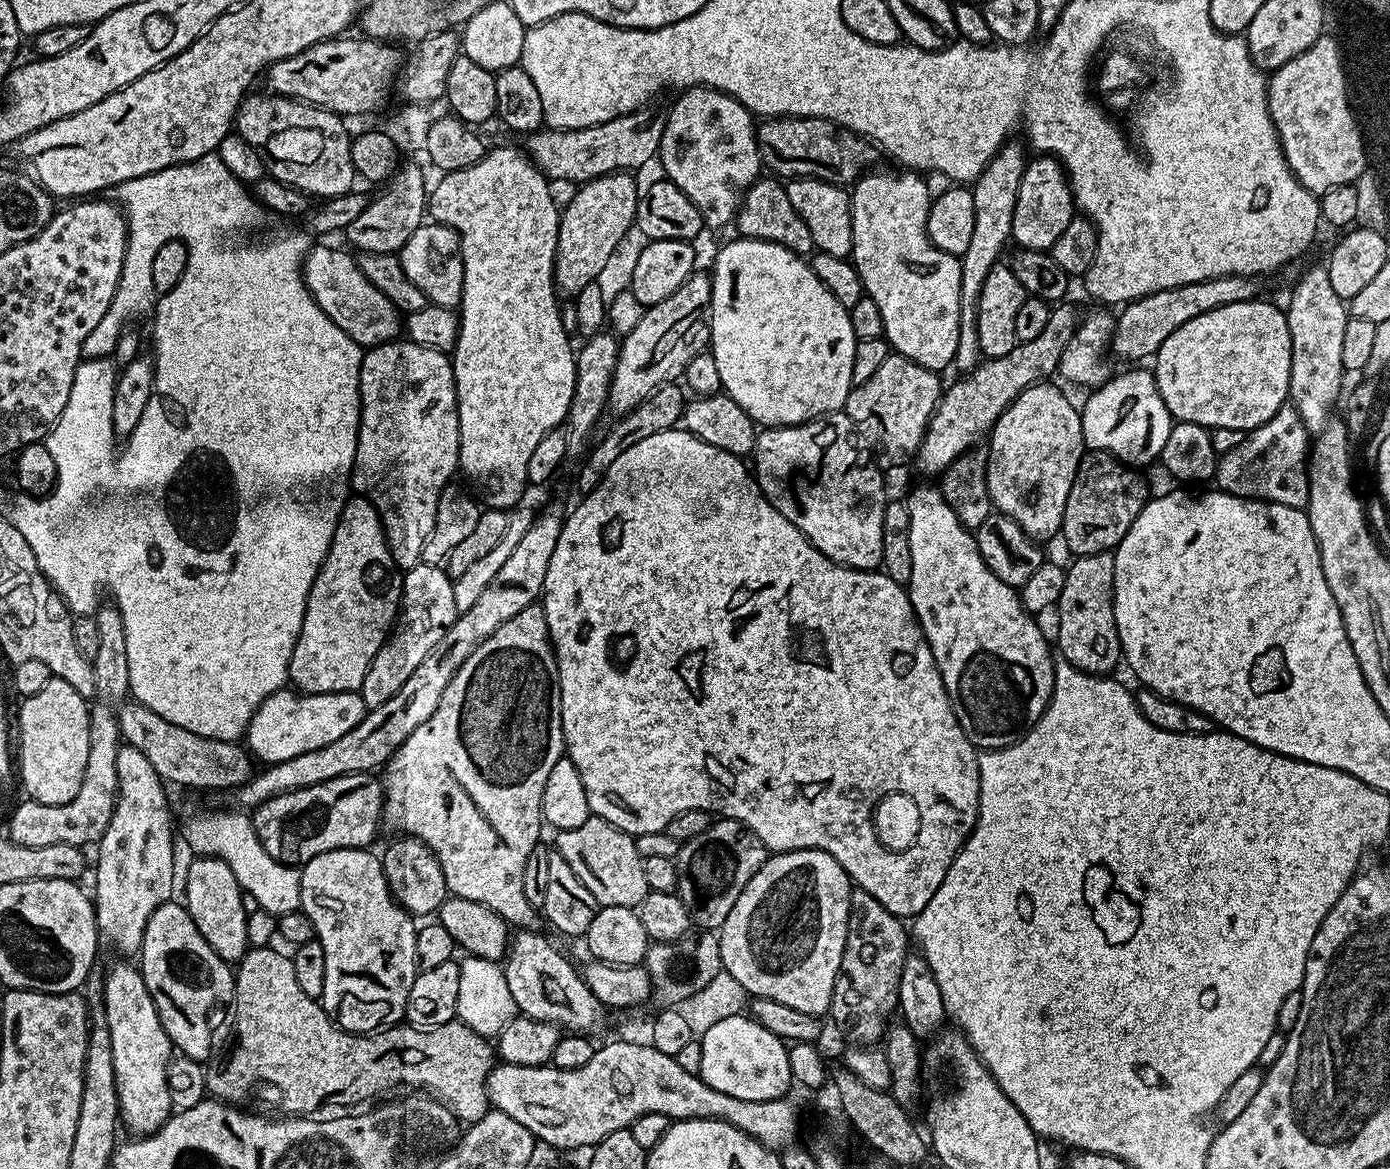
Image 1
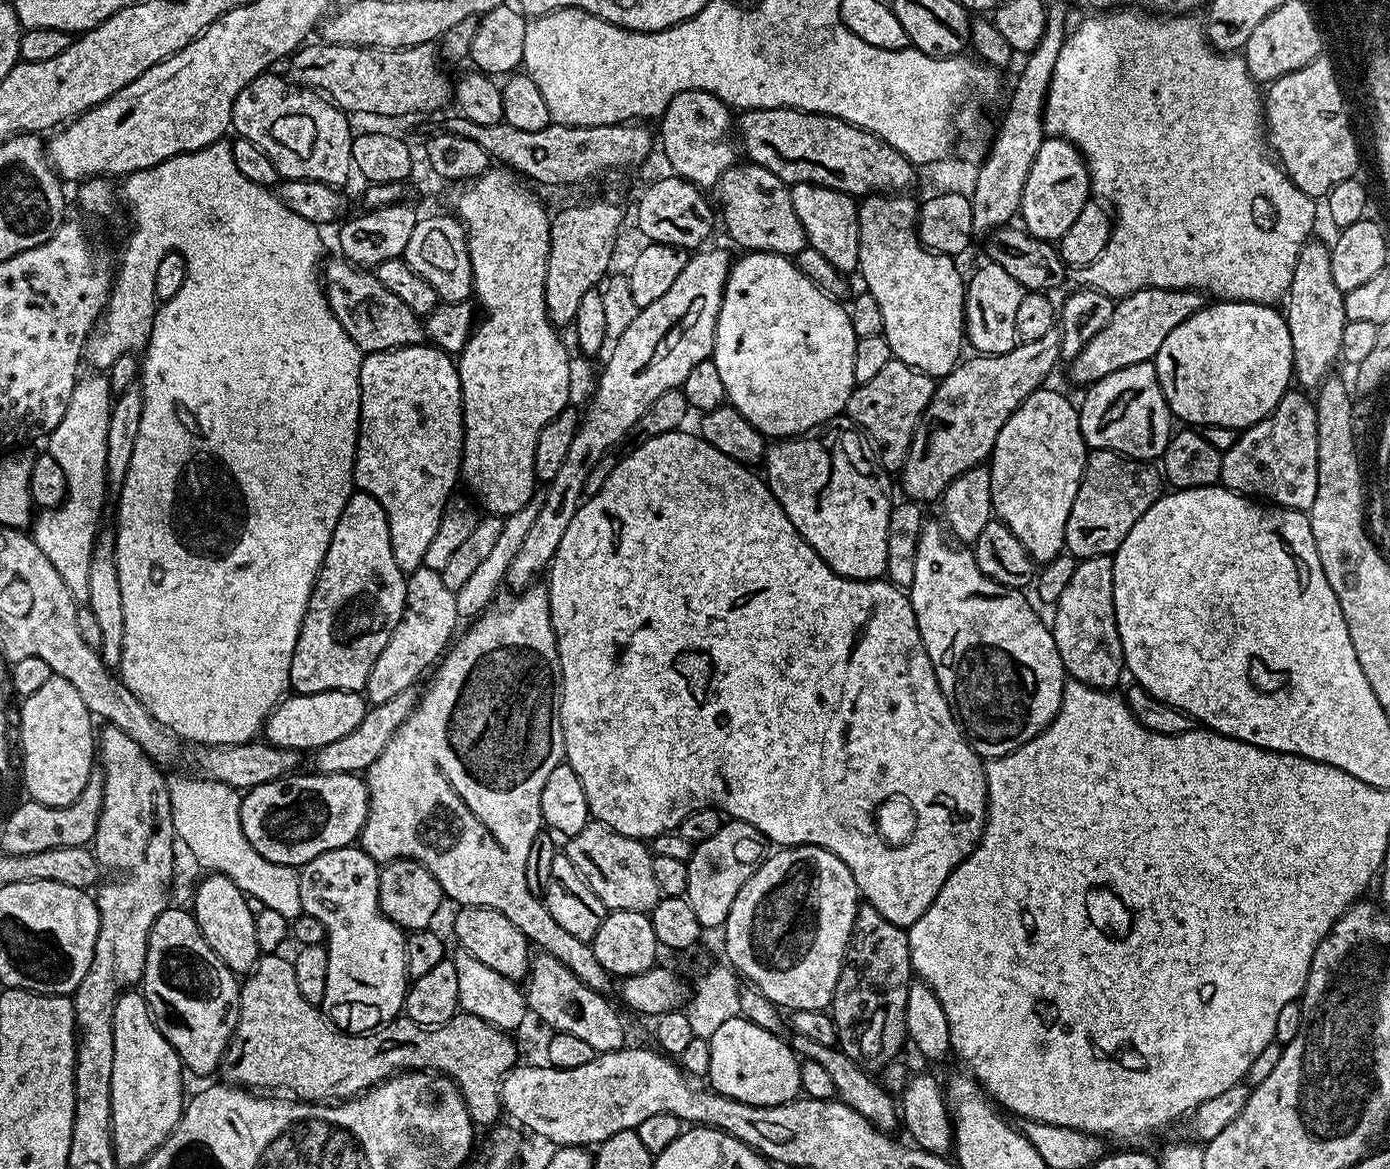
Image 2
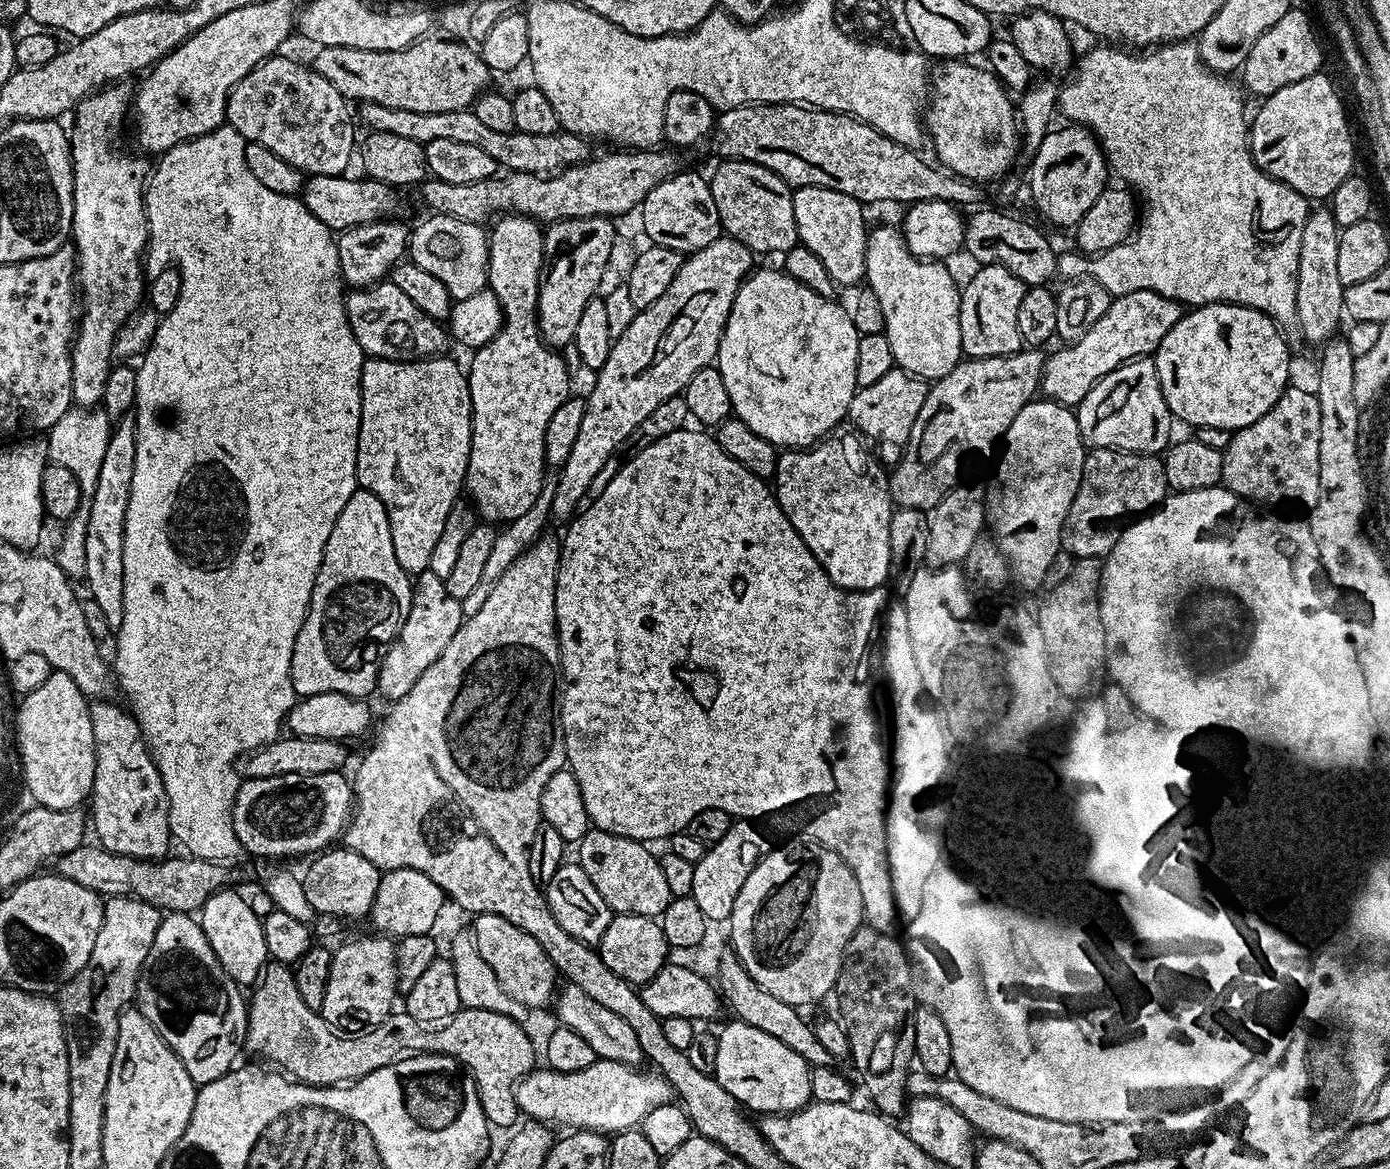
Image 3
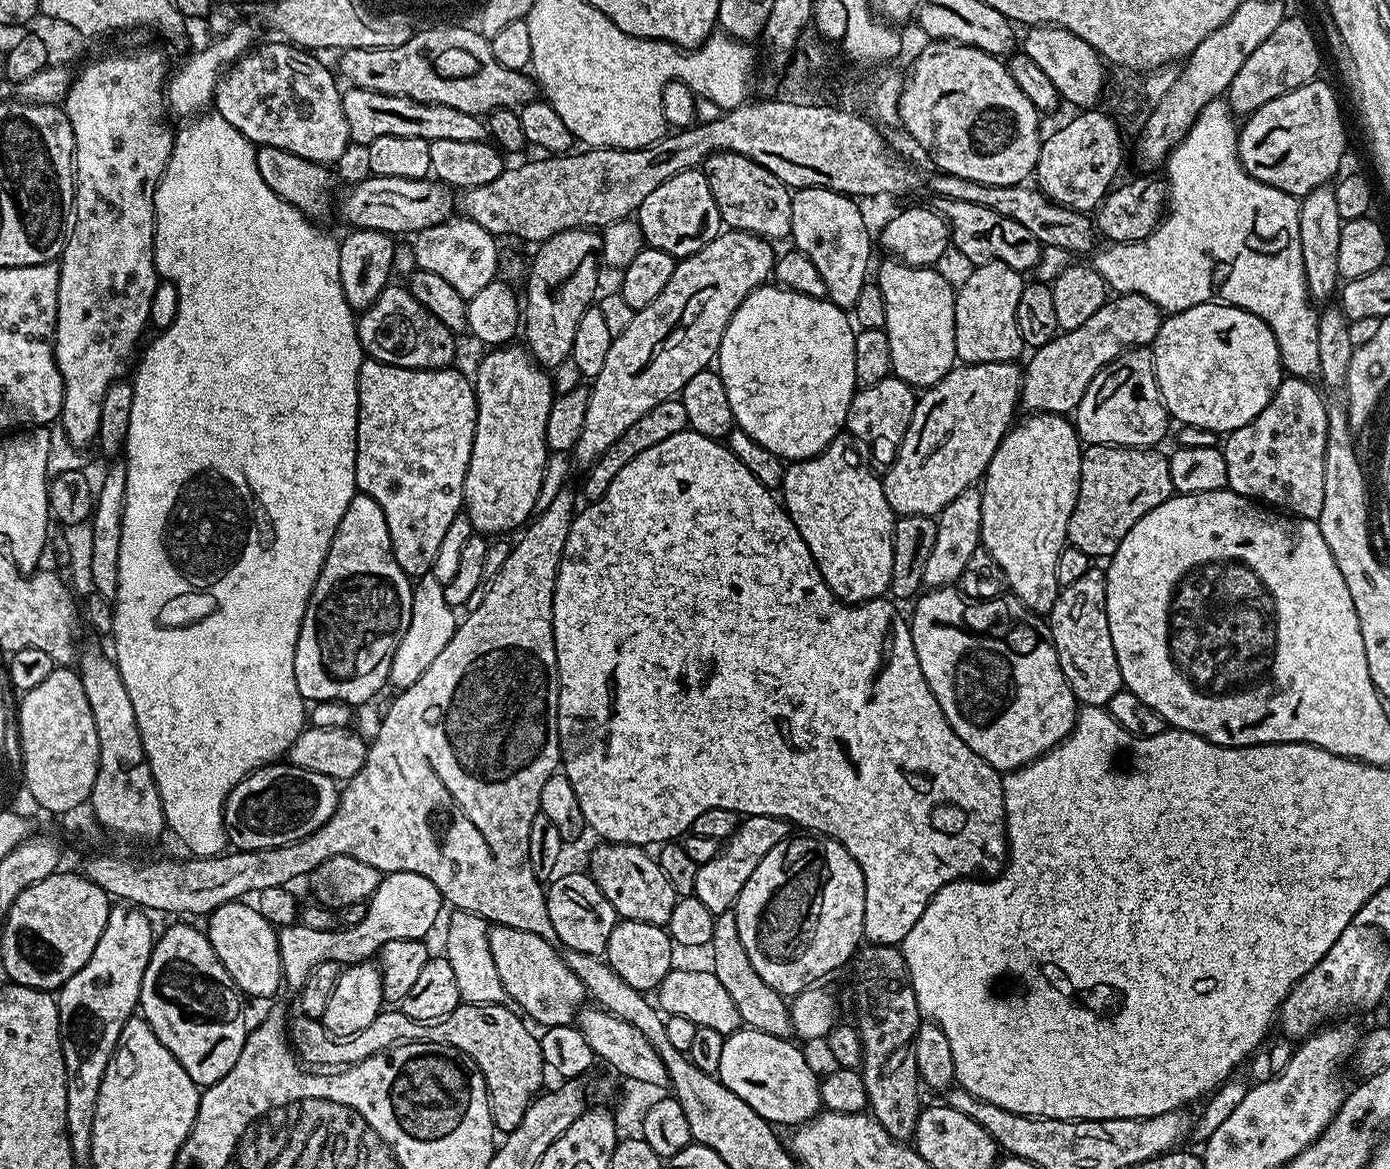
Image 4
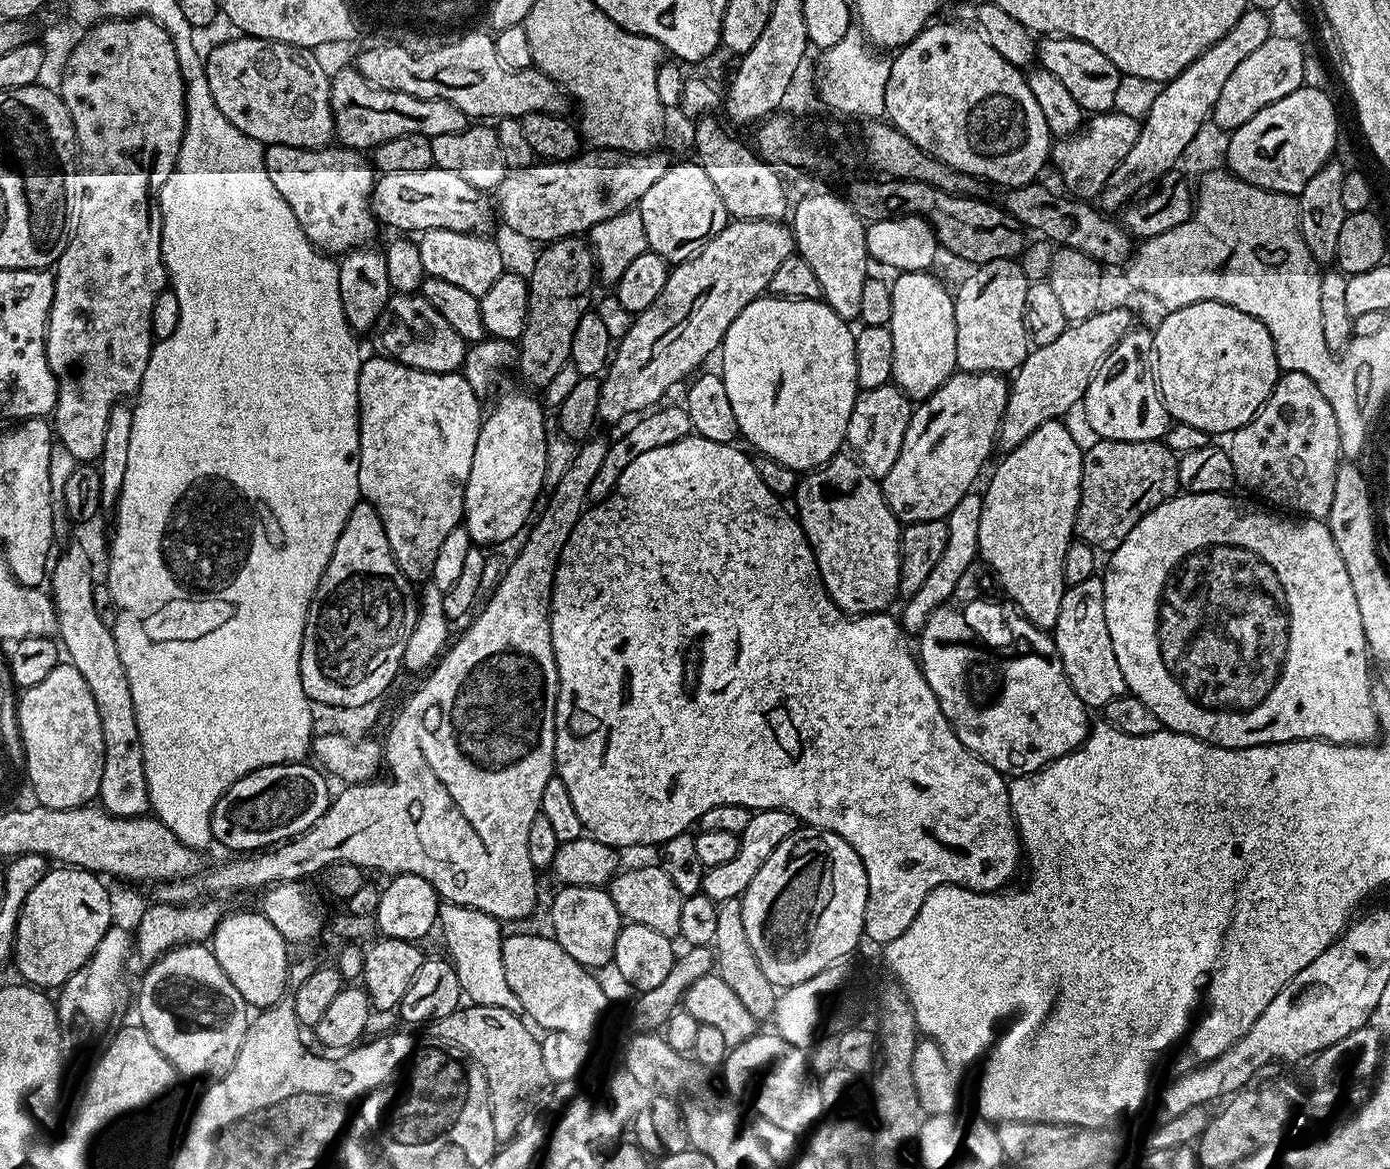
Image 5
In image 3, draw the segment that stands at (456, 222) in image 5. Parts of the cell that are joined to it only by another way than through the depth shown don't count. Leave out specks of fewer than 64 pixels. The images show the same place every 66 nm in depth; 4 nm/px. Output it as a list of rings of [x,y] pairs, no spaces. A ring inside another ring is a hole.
[[[309,175],[304,181],[302,199],[306,210],[314,214],[333,233],[345,232],[356,224],[369,224],[375,220],[386,220],[397,215],[400,200],[396,197],[397,189],[382,181],[369,178],[351,180],[351,175],[314,176]]]

